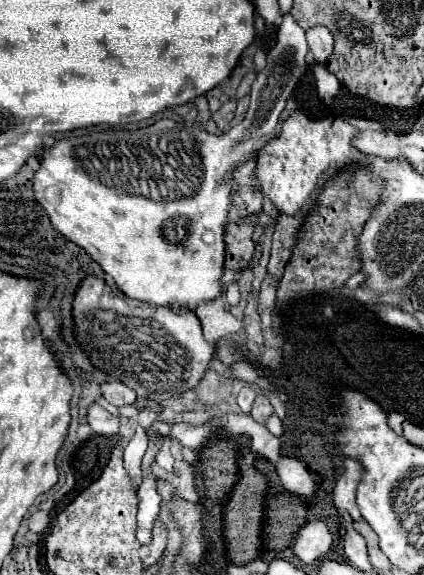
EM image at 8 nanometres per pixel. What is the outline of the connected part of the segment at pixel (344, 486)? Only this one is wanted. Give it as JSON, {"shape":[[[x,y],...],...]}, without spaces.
{"shape":[[[345,461],[345,469],[333,489],[333,503],[337,507],[343,507],[349,511],[349,515],[353,517],[353,521],[361,521],[363,515],[359,513],[359,507],[355,503],[357,497],[357,485],[359,479],[363,479],[363,465],[361,463],[353,463],[353,461]]]}

